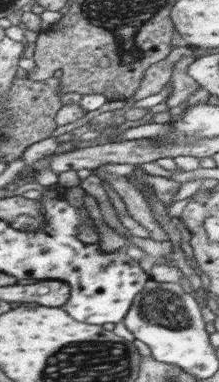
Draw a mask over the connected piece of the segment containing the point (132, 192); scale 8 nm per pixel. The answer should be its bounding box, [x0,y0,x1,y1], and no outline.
[89,169,167,240]

